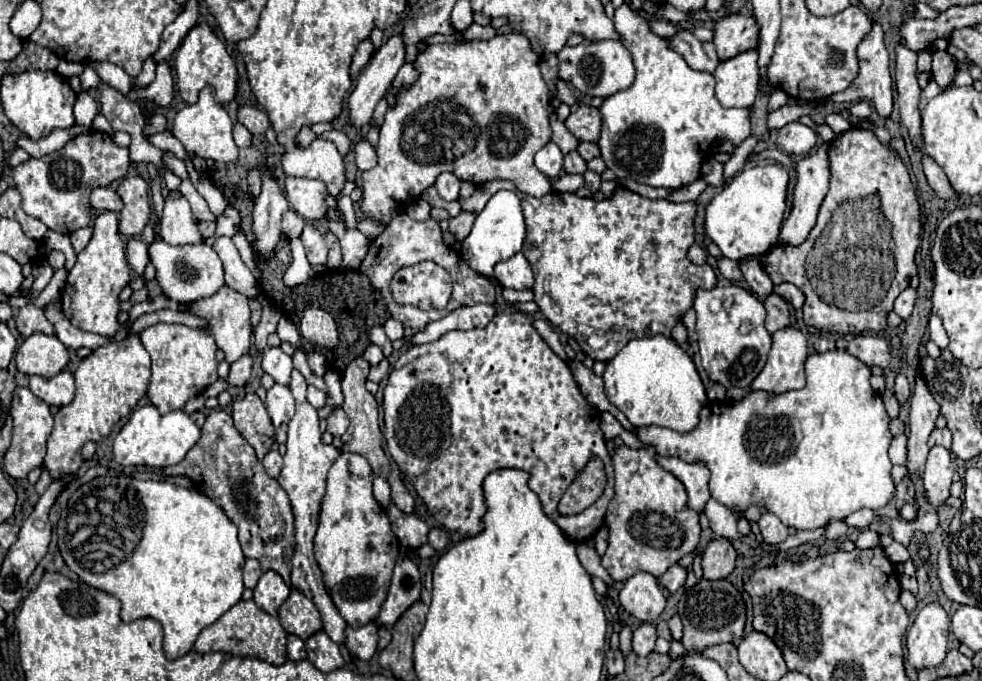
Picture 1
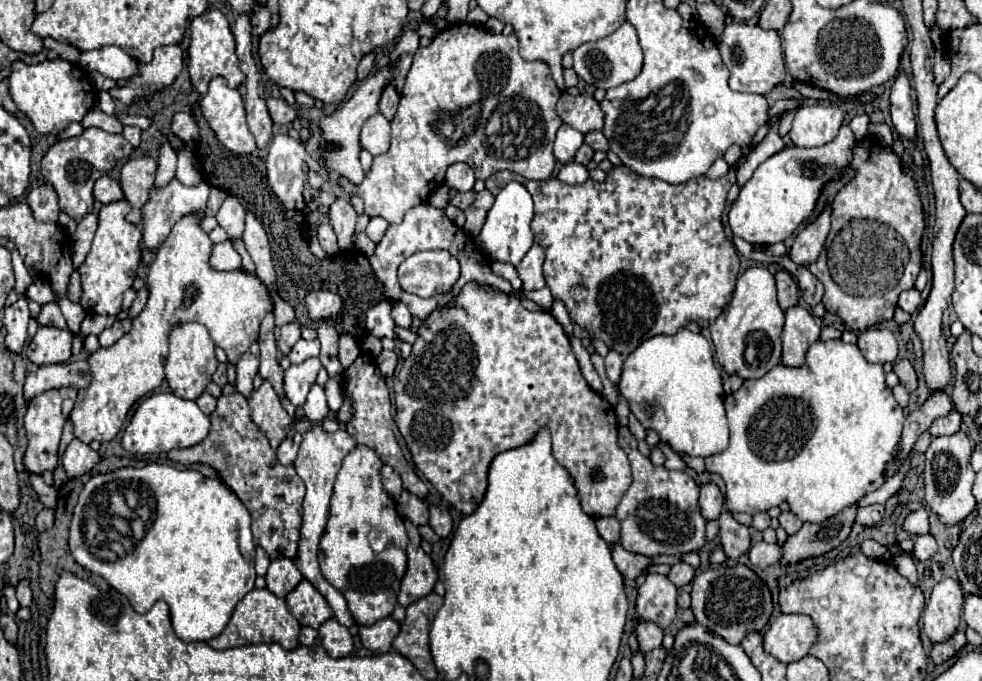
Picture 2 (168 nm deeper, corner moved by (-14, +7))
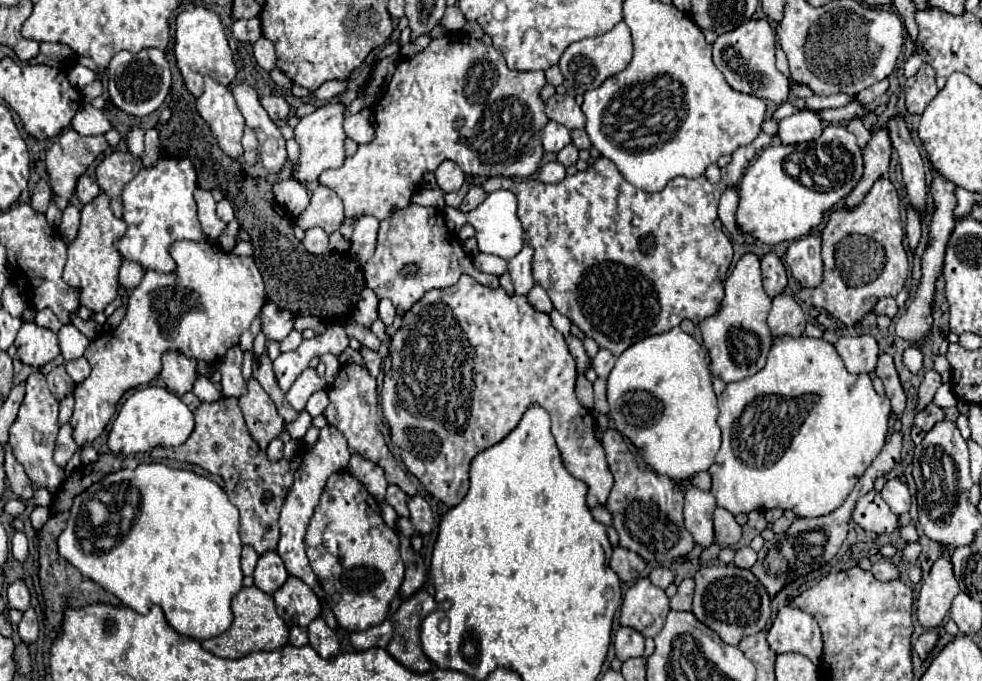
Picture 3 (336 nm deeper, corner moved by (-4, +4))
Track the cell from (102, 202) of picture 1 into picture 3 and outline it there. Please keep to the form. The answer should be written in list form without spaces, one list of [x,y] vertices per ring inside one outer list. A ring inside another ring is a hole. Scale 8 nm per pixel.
[[[81,176],[81,178],[77,180],[75,194],[77,194],[77,198],[81,200],[81,204],[91,202],[99,192],[101,192],[101,190],[99,190],[99,186],[97,186],[97,184],[95,184],[95,180],[91,180],[89,176]]]

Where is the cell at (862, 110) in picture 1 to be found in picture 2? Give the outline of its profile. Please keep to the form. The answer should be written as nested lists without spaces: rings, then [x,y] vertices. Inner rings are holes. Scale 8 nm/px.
[[[813,103],[797,109],[793,129],[789,133],[797,147],[821,147],[835,139],[847,111],[833,103]]]

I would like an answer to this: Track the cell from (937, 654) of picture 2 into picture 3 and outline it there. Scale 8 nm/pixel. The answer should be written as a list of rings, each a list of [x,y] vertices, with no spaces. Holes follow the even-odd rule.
[[[925,632],[925,634],[921,634],[921,636],[917,638],[913,650],[919,654],[921,660],[925,660],[927,654],[933,650],[933,646],[937,644],[937,638],[939,638],[939,636],[937,636],[935,632]]]

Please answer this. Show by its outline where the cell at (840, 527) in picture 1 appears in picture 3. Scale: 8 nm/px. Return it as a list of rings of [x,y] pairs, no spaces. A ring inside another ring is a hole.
[[[877,490],[863,494],[853,510],[853,520],[867,532],[891,534],[899,528],[899,516],[893,514]]]

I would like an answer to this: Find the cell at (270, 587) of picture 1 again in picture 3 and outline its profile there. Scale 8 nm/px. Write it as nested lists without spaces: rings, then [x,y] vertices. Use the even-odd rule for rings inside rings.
[[[265,552],[259,556],[255,572],[253,572],[253,580],[257,588],[261,588],[267,594],[273,594],[277,588],[285,584],[287,578],[289,574],[277,552]]]

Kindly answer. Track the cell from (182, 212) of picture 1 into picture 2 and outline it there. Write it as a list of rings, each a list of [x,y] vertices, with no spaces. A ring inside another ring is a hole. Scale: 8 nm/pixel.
[[[203,213],[183,215],[183,219],[175,223],[165,243],[157,249],[153,265],[149,267],[149,301],[133,319],[131,331],[115,345],[97,349],[89,355],[93,381],[87,389],[79,391],[75,407],[69,415],[79,441],[111,441],[119,433],[135,401],[149,395],[163,383],[167,335],[173,325],[183,321],[197,321],[205,325],[215,345],[225,349],[231,363],[237,363],[247,347],[259,337],[263,315],[273,309],[267,289],[259,277],[251,277],[243,271],[221,273],[209,267],[207,259],[213,243],[201,229],[203,217]]]

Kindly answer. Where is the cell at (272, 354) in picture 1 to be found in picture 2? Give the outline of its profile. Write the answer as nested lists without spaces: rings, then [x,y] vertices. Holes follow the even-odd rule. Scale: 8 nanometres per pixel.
[[[291,323],[291,325],[283,325],[283,327],[281,327],[281,337],[277,339],[277,347],[281,349],[283,357],[289,357],[291,347],[301,339],[299,329],[301,329],[299,323]]]

